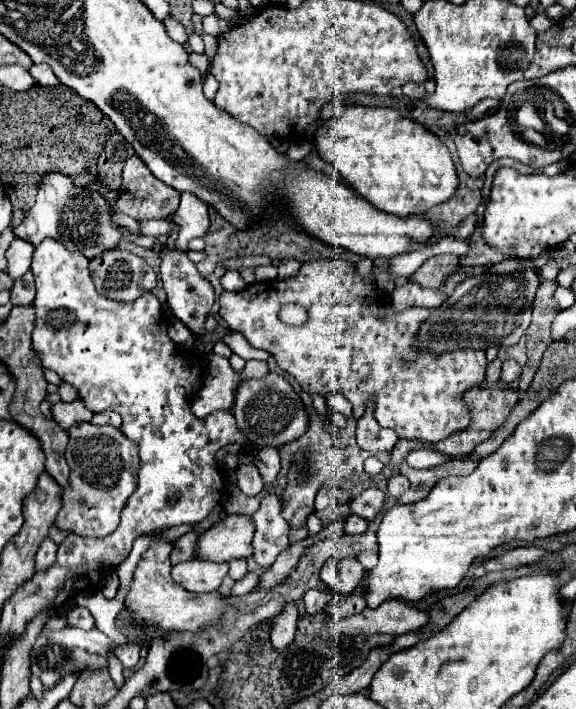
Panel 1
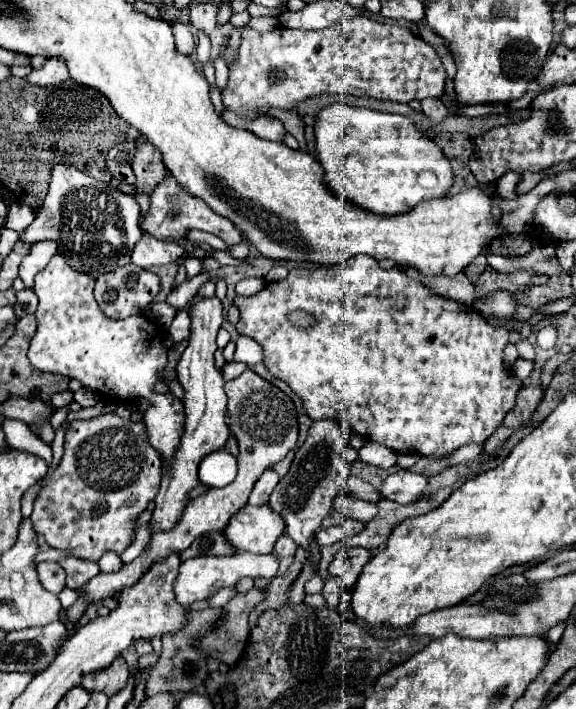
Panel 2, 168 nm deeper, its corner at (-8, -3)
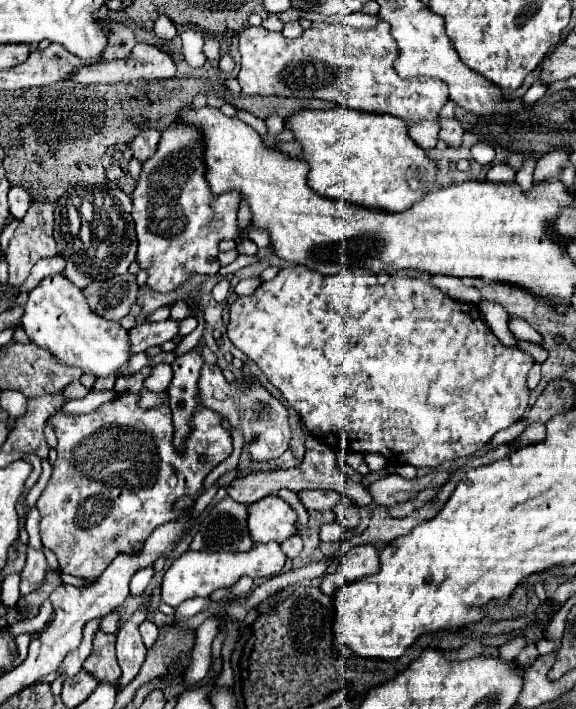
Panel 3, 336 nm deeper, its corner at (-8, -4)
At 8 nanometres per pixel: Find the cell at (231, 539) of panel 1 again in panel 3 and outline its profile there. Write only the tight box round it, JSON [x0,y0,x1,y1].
[246,495,296,545]

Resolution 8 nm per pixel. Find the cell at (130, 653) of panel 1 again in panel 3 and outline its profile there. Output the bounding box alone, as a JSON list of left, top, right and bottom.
[140,621,158,649]

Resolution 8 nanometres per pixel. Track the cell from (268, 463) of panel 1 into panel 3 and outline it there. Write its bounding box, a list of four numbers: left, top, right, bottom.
[280,535,302,559]

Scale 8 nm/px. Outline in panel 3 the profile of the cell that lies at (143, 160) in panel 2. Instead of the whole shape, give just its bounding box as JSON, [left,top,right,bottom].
[130,131,160,163]

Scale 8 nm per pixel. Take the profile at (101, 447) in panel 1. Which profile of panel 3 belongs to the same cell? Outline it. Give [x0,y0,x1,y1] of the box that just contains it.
[36,393,232,581]

